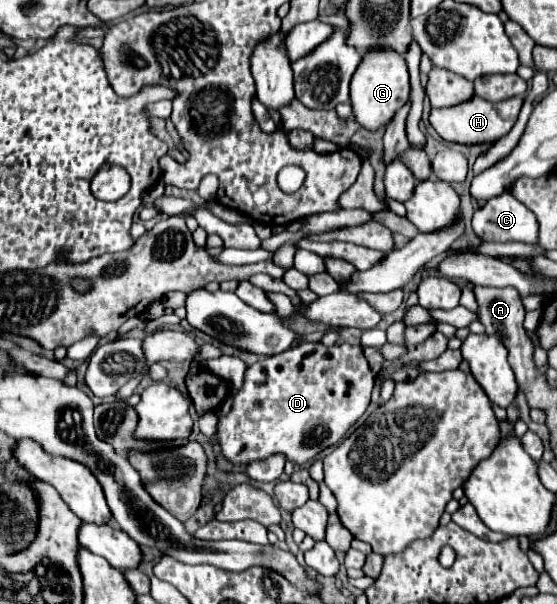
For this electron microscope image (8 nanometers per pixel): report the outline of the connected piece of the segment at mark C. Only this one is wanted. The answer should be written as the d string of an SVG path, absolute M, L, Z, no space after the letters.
M509 191L491 201L489 207L485 203L473 215L473 231L481 241L537 243L537 219L523 203Z

